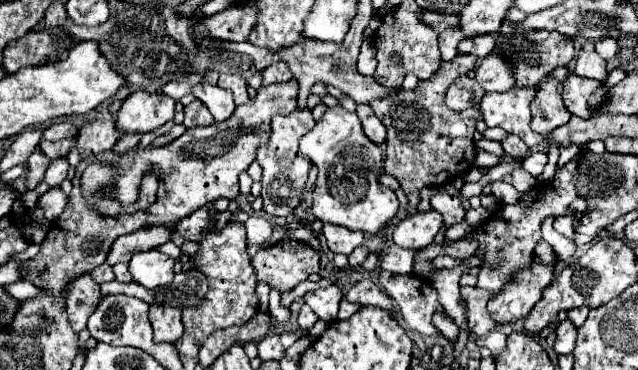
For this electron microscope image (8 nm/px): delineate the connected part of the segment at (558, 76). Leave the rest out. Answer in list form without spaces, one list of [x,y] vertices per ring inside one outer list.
[[[559,66],[559,70],[553,70],[553,74],[547,76],[547,82],[537,86],[537,94],[533,98],[533,106],[531,106],[531,128],[539,134],[547,134],[559,126],[563,126],[565,122],[569,122],[571,114],[563,104],[561,98],[561,86],[565,82],[565,78],[569,76],[569,68],[567,66]]]

